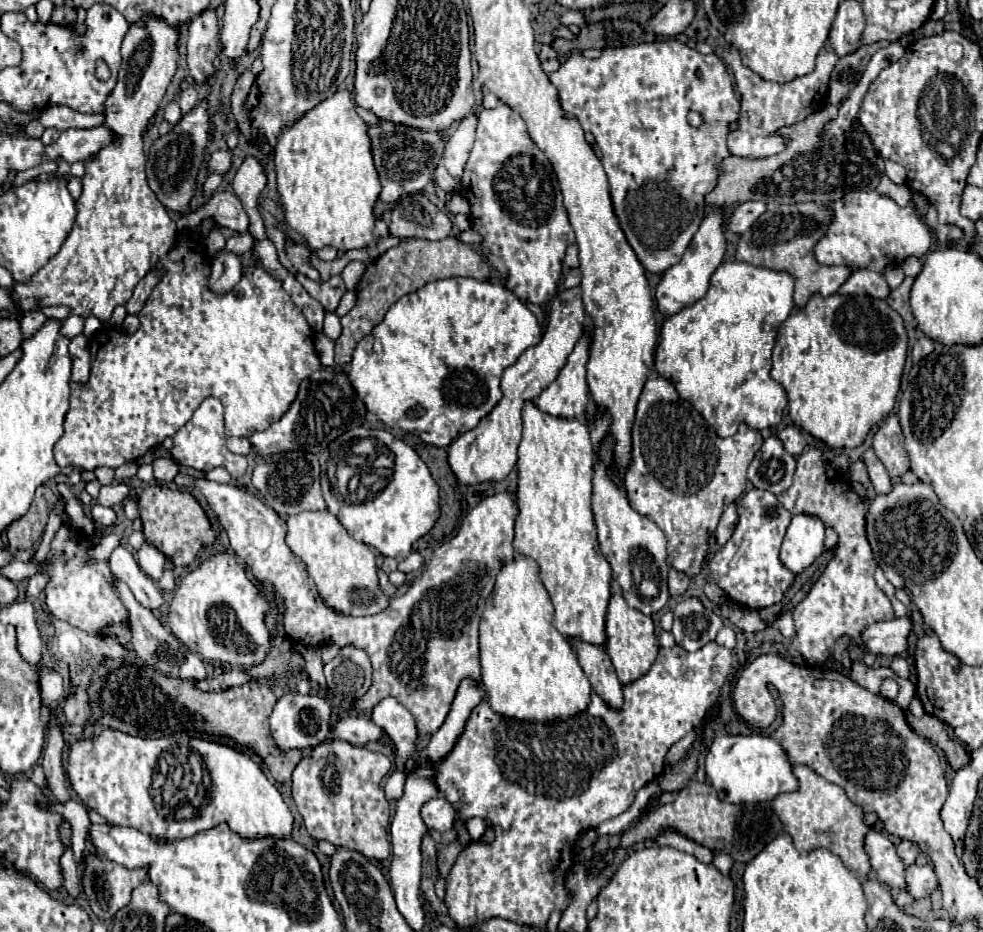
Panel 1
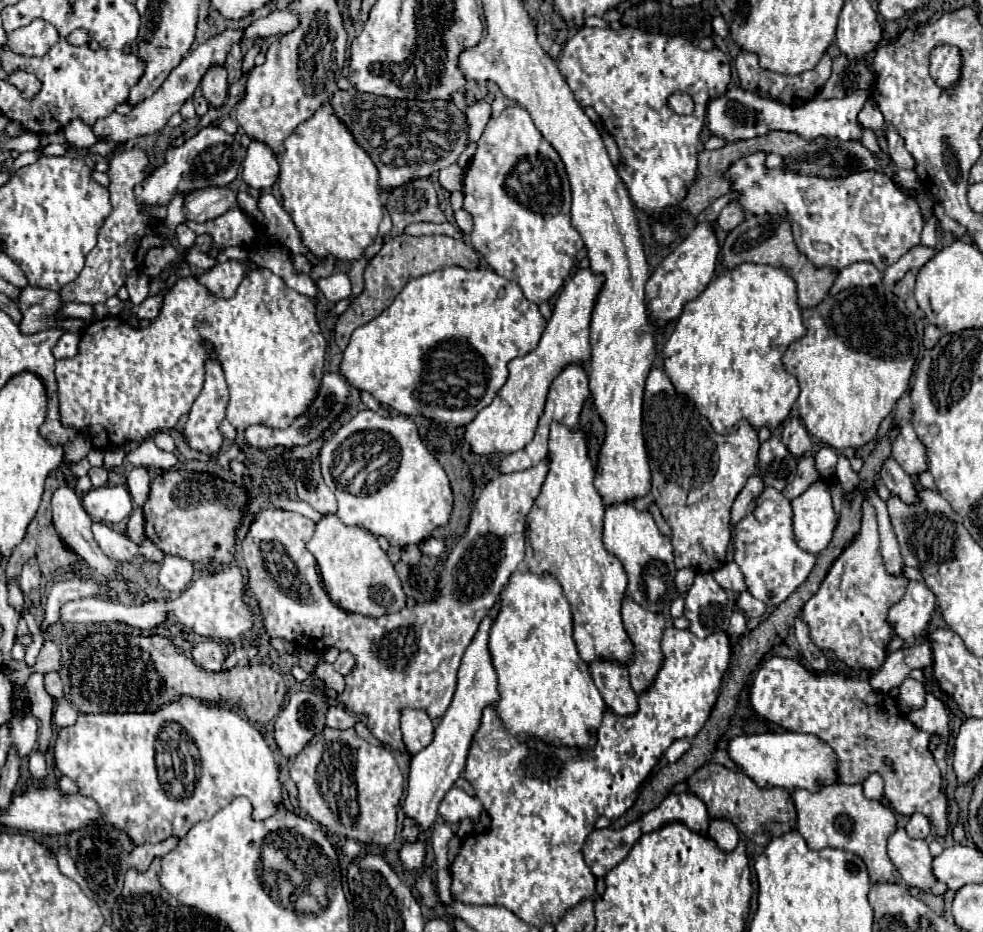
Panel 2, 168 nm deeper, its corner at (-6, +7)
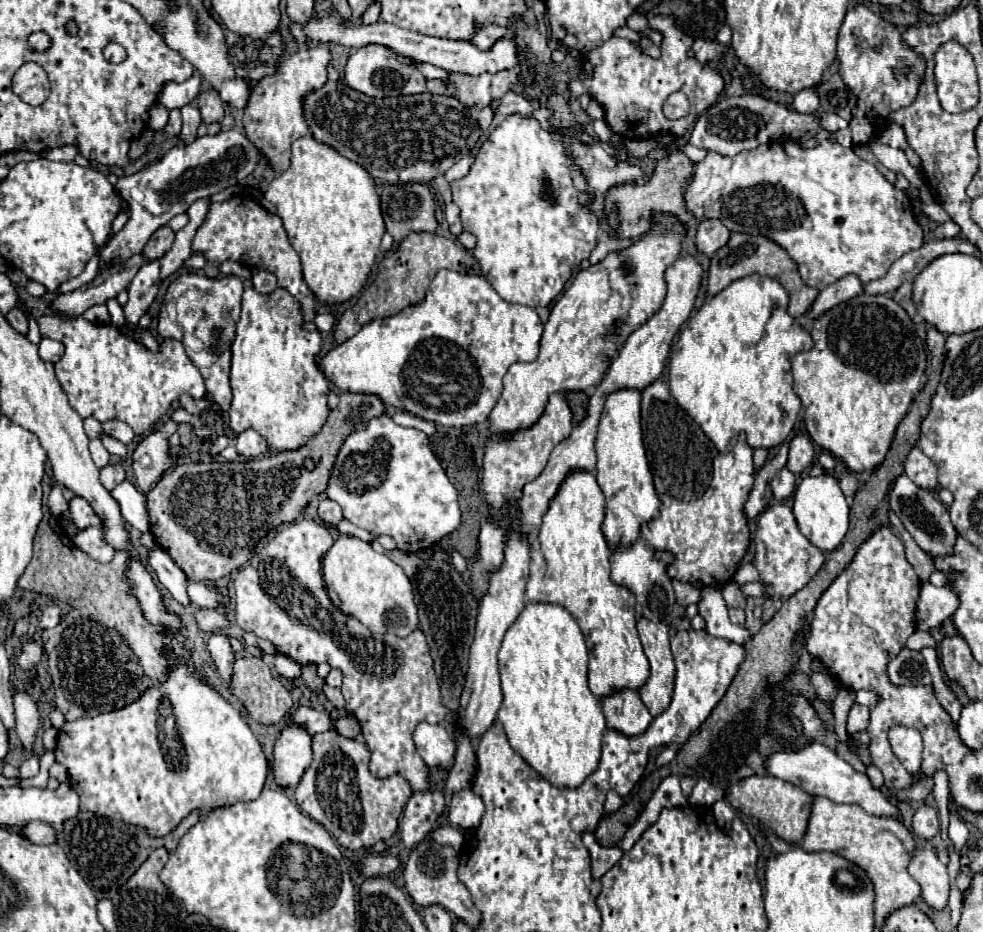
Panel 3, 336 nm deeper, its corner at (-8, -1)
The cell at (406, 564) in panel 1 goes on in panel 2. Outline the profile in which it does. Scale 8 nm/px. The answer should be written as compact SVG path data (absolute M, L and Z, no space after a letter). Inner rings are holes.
M426 538L426 540L420 544L420 552L422 552L422 554L440 556L444 550L446 550L444 540L438 540L438 538Z

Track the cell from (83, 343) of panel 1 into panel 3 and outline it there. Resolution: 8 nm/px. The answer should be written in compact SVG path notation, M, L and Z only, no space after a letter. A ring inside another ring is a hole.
M42 338L40 346L38 346L38 352L40 352L40 358L44 362L56 362L60 360L60 356L64 354L64 346L56 340L48 340L48 338Z

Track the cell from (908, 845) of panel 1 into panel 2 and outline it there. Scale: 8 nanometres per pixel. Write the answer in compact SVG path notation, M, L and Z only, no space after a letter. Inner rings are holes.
M914 814L914 816L910 818L910 822L906 824L906 832L908 832L910 838L924 840L924 838L928 838L928 834L930 834L930 822L928 822L926 816L922 816L922 814Z

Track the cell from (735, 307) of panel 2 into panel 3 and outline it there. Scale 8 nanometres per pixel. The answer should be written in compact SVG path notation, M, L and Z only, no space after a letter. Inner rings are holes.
M760 274L740 278L708 300L684 324L678 342L672 346L668 366L670 392L720 452L730 450L730 440L736 440L740 432L746 434L750 448L774 448L790 436L796 424L802 402L792 388L790 360L794 354L810 350L814 342L808 330L788 316L786 306L788 292L784 292L778 280Z

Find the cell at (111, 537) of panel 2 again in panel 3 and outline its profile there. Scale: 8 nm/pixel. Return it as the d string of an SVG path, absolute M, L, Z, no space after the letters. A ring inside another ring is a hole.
M88 526L84 530L78 530L78 534L74 534L72 540L82 552L86 552L90 558L98 562L110 562L114 556L114 548L108 548L108 544L104 544L100 528Z

